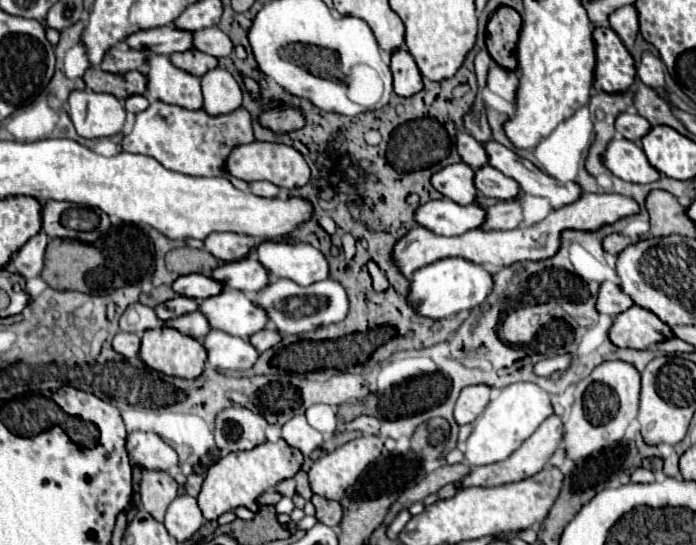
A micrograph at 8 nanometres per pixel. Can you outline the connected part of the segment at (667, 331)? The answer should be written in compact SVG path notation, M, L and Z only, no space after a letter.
M632 306L630 310L618 314L610 330L610 340L616 346L634 350L646 350L670 338L674 338L672 328L666 322L660 322L656 314L640 306Z

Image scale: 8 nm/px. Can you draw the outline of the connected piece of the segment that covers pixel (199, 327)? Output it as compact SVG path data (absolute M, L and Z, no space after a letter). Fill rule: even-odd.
M200 310L190 312L190 314L184 314L184 316L174 318L174 320L168 320L164 324L166 326L172 326L172 328L178 328L180 332L184 332L188 336L194 336L198 340L204 340L204 334L208 334L212 330L208 318L204 318L204 314Z

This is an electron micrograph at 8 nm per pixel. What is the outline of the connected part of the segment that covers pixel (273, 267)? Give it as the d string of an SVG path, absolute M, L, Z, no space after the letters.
M262 242L258 246L258 260L276 278L294 280L300 286L328 280L330 266L326 256L304 242Z

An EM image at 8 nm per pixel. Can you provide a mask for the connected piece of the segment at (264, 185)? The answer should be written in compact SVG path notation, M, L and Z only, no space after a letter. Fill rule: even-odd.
M250 182L250 192L260 198L278 198L280 196L280 188L274 186L272 182Z

